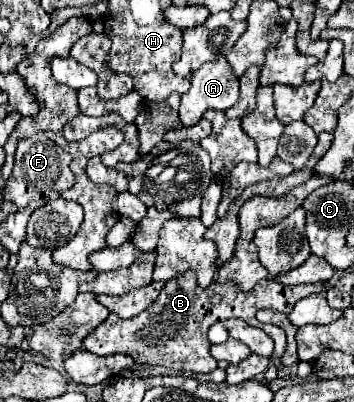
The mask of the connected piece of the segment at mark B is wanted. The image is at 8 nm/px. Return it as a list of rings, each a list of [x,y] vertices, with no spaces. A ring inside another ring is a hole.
[[[182,273],[182,277],[174,277],[174,281],[168,281],[158,299],[144,309],[138,317],[122,319],[114,313],[106,317],[104,323],[100,323],[84,341],[82,347],[94,355],[114,355],[124,353],[130,355],[136,363],[150,363],[150,365],[162,365],[174,371],[192,371],[192,373],[210,373],[216,369],[216,361],[210,355],[210,341],[208,341],[208,329],[216,321],[226,321],[230,317],[244,319],[252,327],[260,327],[266,331],[274,341],[274,353],[272,359],[282,357],[286,347],[286,337],[280,327],[262,325],[256,321],[258,309],[272,309],[280,313],[290,313],[302,297],[322,293],[328,285],[300,285],[300,287],[286,287],[272,279],[262,279],[254,289],[248,293],[238,289],[238,285],[230,283],[218,283],[212,281],[206,289],[202,289],[194,281],[194,273]]]

